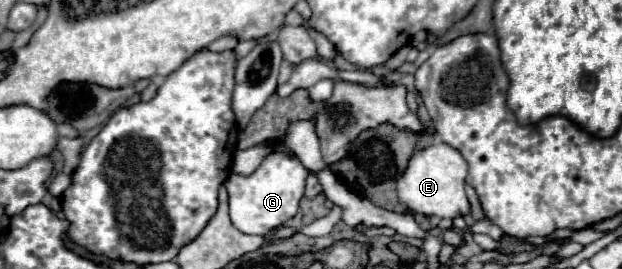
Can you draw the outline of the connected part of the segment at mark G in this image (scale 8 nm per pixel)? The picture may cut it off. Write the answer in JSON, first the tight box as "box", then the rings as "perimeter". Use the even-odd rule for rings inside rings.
{"box":[224,153,310,235],"perimeter":[[[270,153],[252,175],[232,173],[224,183],[230,195],[230,219],[246,235],[268,235],[284,221],[298,213],[298,203],[304,195],[304,183],[310,171],[300,163],[296,155]]]}

